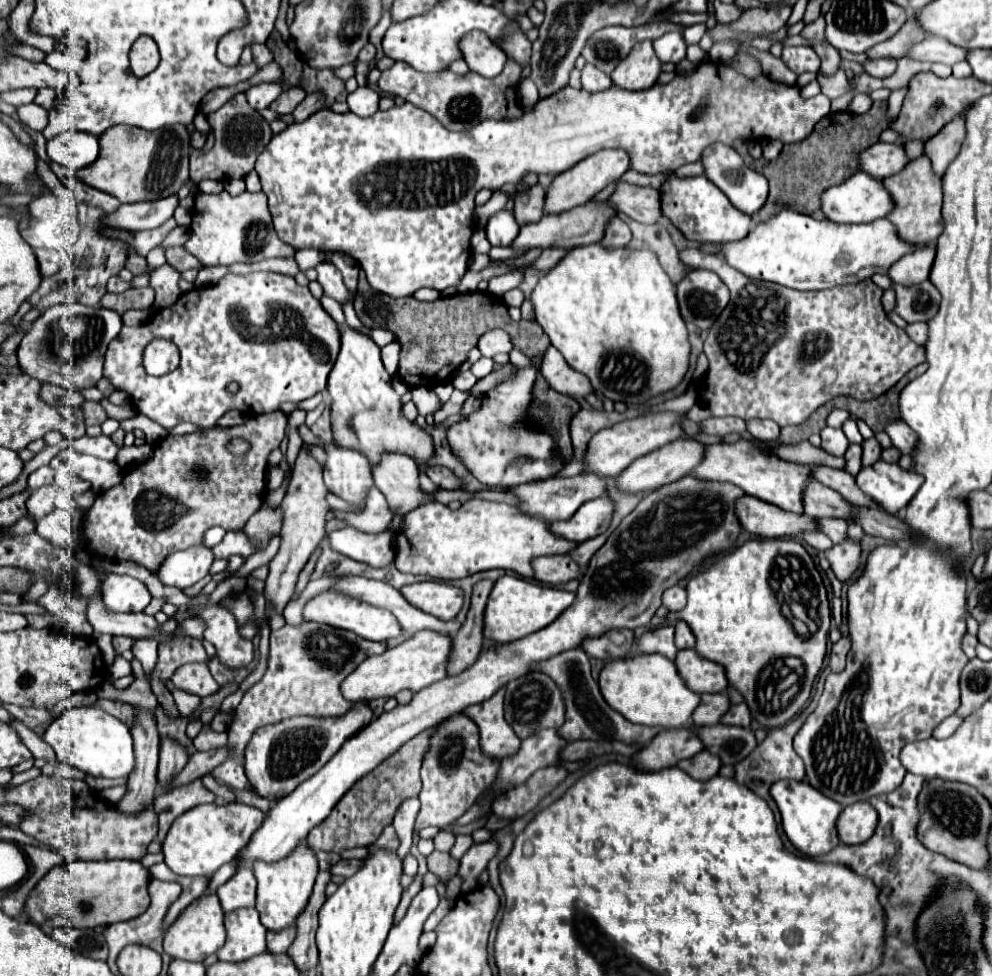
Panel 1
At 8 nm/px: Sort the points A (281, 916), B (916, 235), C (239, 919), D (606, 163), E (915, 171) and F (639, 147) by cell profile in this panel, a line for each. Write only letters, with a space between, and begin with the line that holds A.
A
B E
C
D
F

